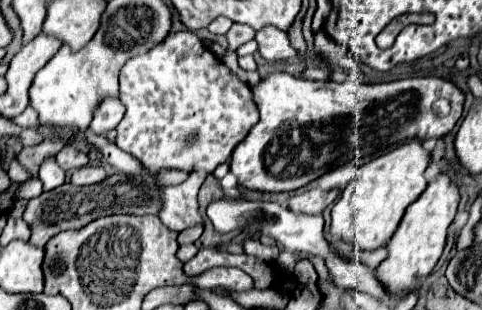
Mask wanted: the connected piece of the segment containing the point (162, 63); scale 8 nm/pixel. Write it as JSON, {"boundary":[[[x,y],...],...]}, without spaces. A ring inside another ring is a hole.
{"boundary":[[[192,31],[170,33],[152,51],[128,59],[120,73],[120,101],[126,107],[126,115],[116,127],[116,145],[136,157],[146,171],[178,169],[184,173],[212,173],[218,165],[226,163],[234,147],[258,123],[258,109],[250,87],[224,63],[216,61]]]}

